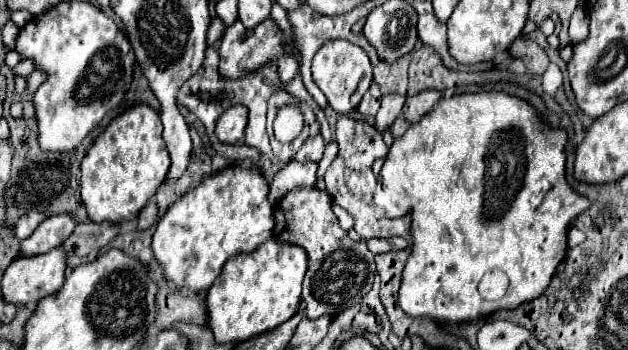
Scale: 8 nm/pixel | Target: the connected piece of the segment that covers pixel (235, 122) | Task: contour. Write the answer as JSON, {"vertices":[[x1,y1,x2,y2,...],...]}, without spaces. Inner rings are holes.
{"vertices":[[231,106,223,118,219,118,215,134,221,142,235,144,243,138,243,130,247,126,247,106]]}

